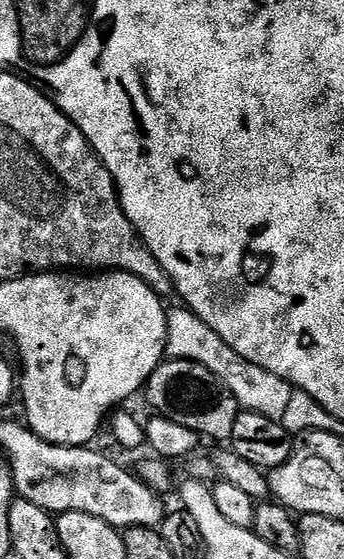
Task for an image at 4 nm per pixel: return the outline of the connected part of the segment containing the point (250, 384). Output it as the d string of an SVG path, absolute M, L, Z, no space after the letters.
M171 307L167 311L166 356L177 361L201 363L201 367L213 371L213 375L217 375L217 379L221 379L221 383L233 391L246 412L260 413L274 421L282 421L293 386L285 379L241 359L241 355L237 355L237 351L233 351L233 347L229 347L229 343L225 343L225 339L221 339L213 327L209 327L209 323L186 307L178 308Z

